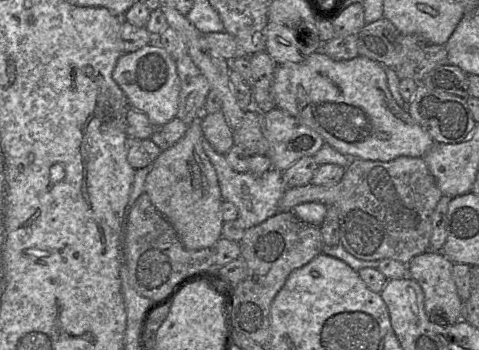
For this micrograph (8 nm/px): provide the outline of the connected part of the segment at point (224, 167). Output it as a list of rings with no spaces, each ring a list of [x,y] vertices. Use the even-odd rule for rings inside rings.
[[[204,138],[202,148],[216,171],[222,199],[237,207],[237,219],[243,229],[252,228],[278,212],[279,201],[287,189],[283,172],[271,168],[260,176],[249,172],[239,173],[228,164],[225,155],[216,152]]]

